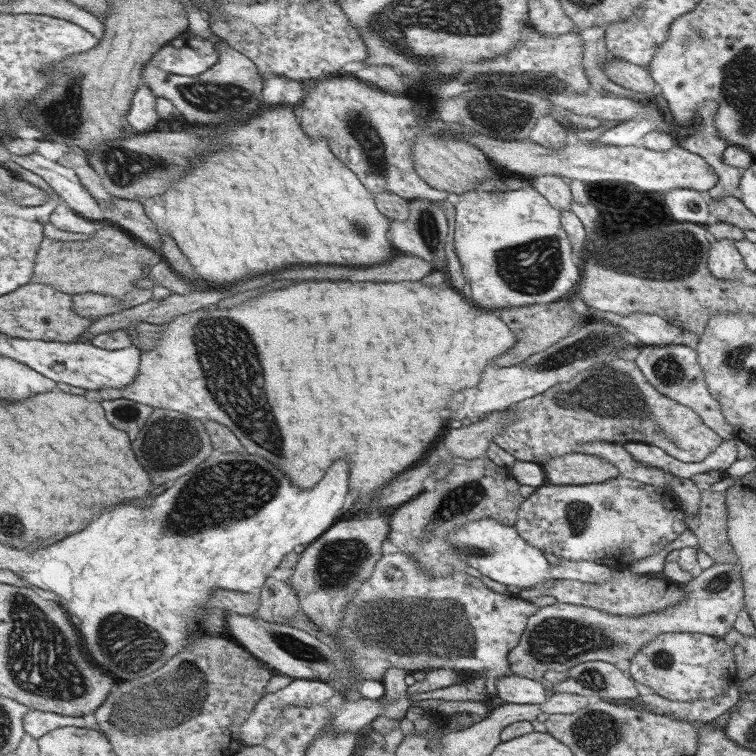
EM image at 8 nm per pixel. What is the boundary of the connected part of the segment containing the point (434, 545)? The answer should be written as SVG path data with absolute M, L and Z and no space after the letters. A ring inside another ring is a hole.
M487 456L455 462L455 466L443 480L435 480L431 484L431 492L423 490L411 502L399 506L393 516L389 516L387 542L391 542L391 546L397 546L397 550L401 550L403 554L417 558L431 578L443 578L453 572L463 572L465 564L445 554L445 548L441 546L441 536L457 524L483 516L507 526L515 526L519 508L525 502L525 498L521 498L517 492L519 486L521 484L513 478L507 466L501 468L493 464Z

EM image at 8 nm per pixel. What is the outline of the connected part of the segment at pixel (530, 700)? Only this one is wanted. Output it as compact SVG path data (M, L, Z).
M507 676L497 682L497 698L505 704L543 704L549 694L547 682L533 682L521 676Z

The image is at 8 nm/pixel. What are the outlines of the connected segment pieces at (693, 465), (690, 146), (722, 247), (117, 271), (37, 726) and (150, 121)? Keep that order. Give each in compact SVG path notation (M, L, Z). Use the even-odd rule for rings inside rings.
M735 438L723 440L711 450L701 462L681 462L671 456L667 456L661 448L649 446L649 444L637 444L629 442L623 444L623 448L637 460L647 466L661 468L663 472L675 476L675 478L691 478L695 474L705 474L705 472L725 472L731 462L737 460L737 450L735 450Z
M711 100L701 102L701 104L697 106L695 122L685 126L685 128L687 128L687 134L685 134L683 138L677 138L677 146L679 146L679 148L685 148L685 150L691 152L691 154L701 156L701 158L713 168L713 172L715 172L715 176L717 176L717 182L715 182L715 186L713 186L711 190L705 192L707 198L711 198L711 200L721 200L721 198L729 198L729 196L735 198L735 196L737 196L737 182L739 182L739 178L741 178L741 168L735 168L735 166L729 166L729 164L723 162L723 152L725 152L725 148L729 146L729 142L727 142L723 136L719 136L719 132L717 132L717 128L715 128L715 114L717 114L717 104L715 104L715 102L711 102Z
M709 238L709 260L707 268L713 278L739 278L747 268L743 256L735 248L733 240L727 238Z
M95 220L97 232L89 234L89 240L51 240L43 238L41 250L37 254L37 268L35 268L35 282L49 284L61 292L67 294L103 294L103 296L115 296L121 300L121 306L135 308L141 304L153 302L153 290L141 288L141 280L149 276L149 270L167 260L173 270L183 274L185 278L191 278L193 282L207 282L197 268L191 264L191 260L183 254L175 238L161 230L163 234L163 246L159 250L149 248L143 240L135 240L133 236L127 236L123 230L117 230L111 226L109 220Z
M29 712L23 718L25 734L29 734L35 740L47 736L51 730L67 728L67 726L85 728L85 722L79 716L61 716L61 714L53 714L53 712Z
M143 82L133 100L131 100L131 112L129 112L129 126L131 132L139 132L139 134L147 134L147 132L155 132L157 122L161 120L159 112L157 112L157 96L155 92Z

